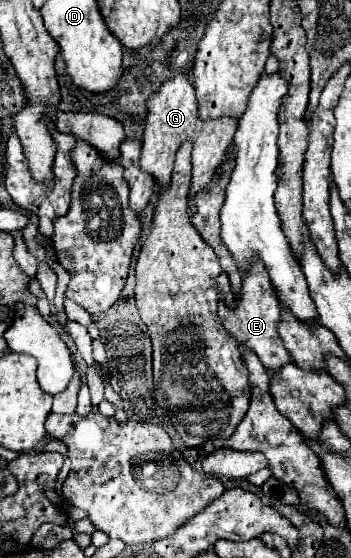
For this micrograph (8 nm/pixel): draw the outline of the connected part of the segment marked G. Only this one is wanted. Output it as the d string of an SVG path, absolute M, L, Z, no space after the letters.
M179 73L171 81L163 83L157 93L151 95L147 101L149 105L149 115L147 115L147 125L145 125L145 137L143 137L143 151L141 151L141 171L151 173L159 185L159 191L165 191L171 181L171 171L173 171L173 161L179 145L183 141L193 143L193 185L189 191L189 213L195 215L195 207L191 207L191 195L195 191L201 191L211 183L211 175L219 169L219 163L223 161L229 145L233 143L233 135L237 131L237 121L231 117L219 117L219 119L199 119L197 117L197 99L195 99L195 89L189 83L189 77Z

